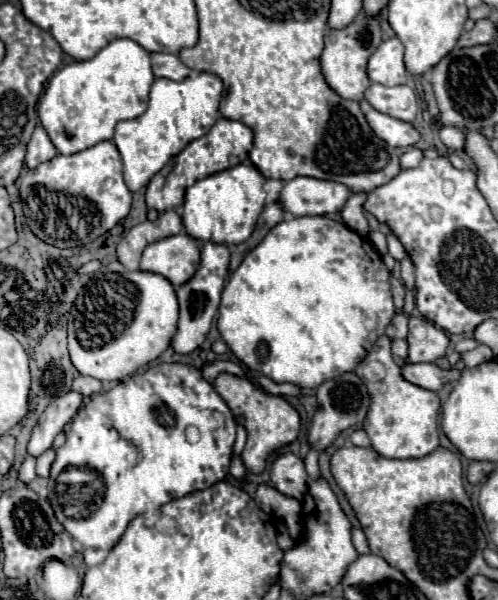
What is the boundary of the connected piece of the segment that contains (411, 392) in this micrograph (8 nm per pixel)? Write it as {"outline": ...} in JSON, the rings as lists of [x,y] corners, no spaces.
{"outline":[[[380,336],[368,356],[356,366],[358,374],[372,398],[370,410],[362,422],[372,448],[384,458],[422,458],[440,446],[438,440],[438,410],[440,400],[432,390],[414,386],[402,378],[400,366],[392,360],[390,340]]]}

